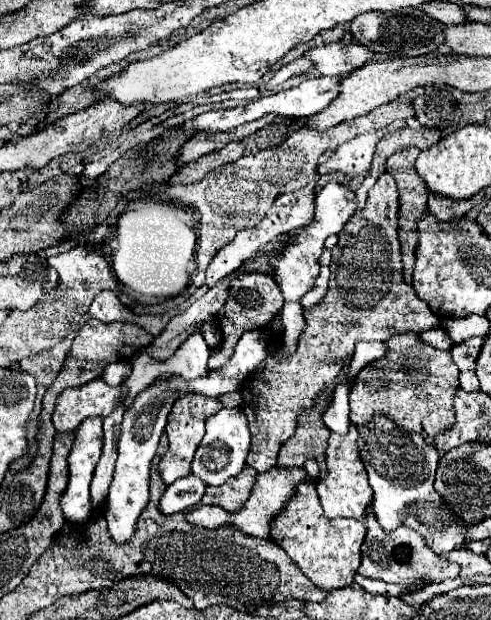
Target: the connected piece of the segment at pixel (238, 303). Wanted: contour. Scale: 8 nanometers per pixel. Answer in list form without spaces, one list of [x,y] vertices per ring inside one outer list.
[[[247,273],[247,275],[241,275],[239,279],[235,279],[231,283],[231,291],[229,291],[227,303],[215,315],[215,323],[221,323],[223,343],[221,343],[221,353],[209,357],[209,367],[211,369],[223,367],[227,363],[227,359],[231,359],[231,351],[235,349],[235,343],[239,341],[239,337],[245,331],[255,331],[255,329],[267,327],[271,323],[271,319],[281,311],[281,307],[283,307],[281,289],[279,289],[279,285],[269,275]]]

